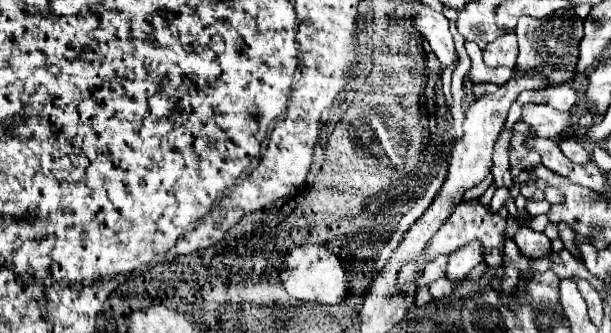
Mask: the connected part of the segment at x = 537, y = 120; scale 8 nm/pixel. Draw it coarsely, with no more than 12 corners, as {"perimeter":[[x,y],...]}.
{"perimeter":[[524,106],[522,120],[534,136],[558,138],[574,126],[570,114]]}

